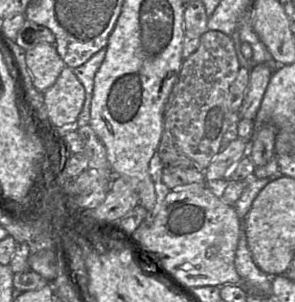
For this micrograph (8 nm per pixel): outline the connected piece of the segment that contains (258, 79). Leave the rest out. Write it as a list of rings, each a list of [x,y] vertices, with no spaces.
[[[266,64],[252,66],[249,85],[237,118],[255,119],[272,74],[273,70]]]

